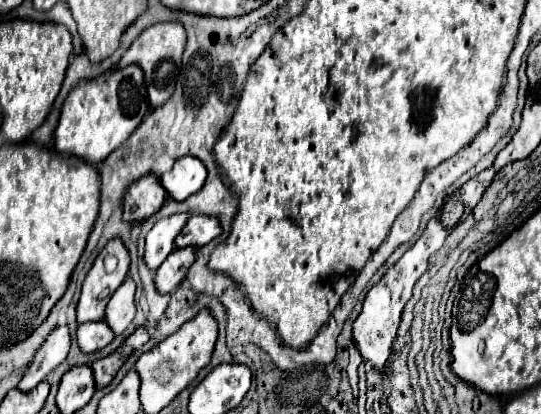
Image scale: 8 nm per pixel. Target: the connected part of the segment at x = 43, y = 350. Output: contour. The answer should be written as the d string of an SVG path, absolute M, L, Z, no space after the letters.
M57 326L47 336L43 346L37 350L33 362L29 364L25 376L19 382L19 390L21 392L31 392L39 382L43 382L47 378L47 374L51 370L55 370L67 358L69 346L71 346L69 328L67 326Z

